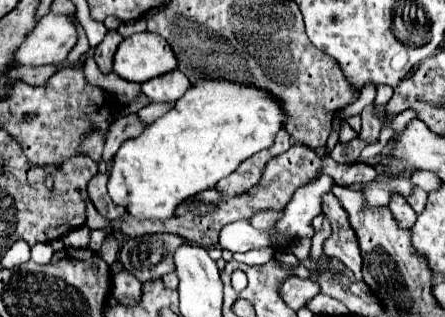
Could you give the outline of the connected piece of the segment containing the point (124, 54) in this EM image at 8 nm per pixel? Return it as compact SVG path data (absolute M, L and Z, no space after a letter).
M149 31L123 39L113 59L113 71L135 83L145 83L157 75L173 71L175 67L177 59L167 41Z

